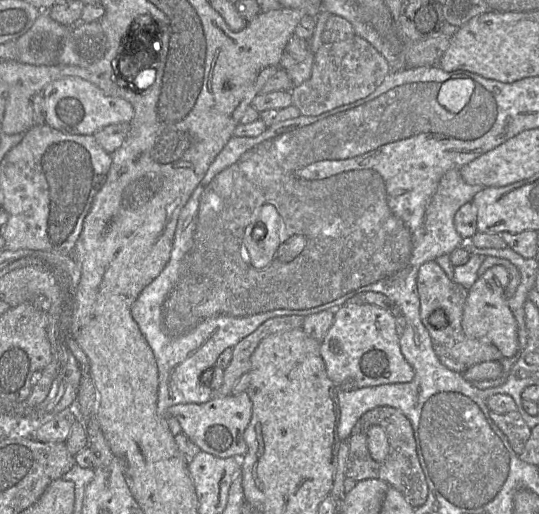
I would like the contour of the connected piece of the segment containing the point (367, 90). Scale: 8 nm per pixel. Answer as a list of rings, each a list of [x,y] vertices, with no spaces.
[[[360,36],[323,43],[314,55],[310,78],[291,90],[292,104],[303,116],[318,116],[367,97],[389,73],[386,59]]]

